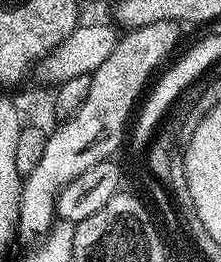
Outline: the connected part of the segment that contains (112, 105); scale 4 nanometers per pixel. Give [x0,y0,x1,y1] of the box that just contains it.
[16,21,182,237]

